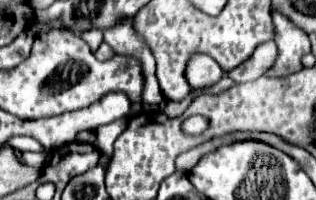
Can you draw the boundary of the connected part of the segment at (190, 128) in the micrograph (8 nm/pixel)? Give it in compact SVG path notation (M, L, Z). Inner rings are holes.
M192 116L192 118L188 118L184 122L184 132L188 132L188 134L200 134L200 132L206 130L206 126L208 126L208 122L204 118Z

